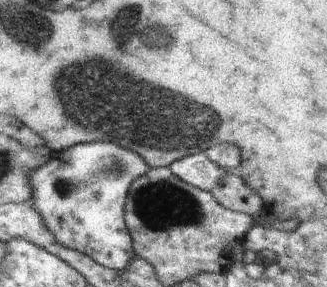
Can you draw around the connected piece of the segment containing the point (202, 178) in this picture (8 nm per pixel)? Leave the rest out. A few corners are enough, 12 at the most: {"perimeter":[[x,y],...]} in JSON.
{"perimeter":[[203,152],[168,165],[208,192],[227,174]]}

